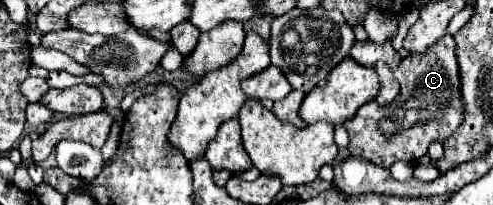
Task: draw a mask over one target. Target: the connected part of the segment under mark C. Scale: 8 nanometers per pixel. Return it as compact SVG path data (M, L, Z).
M444 35L428 53L412 53L402 59L394 77L400 83L400 95L390 105L366 103L350 121L344 123L352 155L364 157L380 167L390 167L396 161L416 163L428 153L430 143L446 141L462 123L462 101L460 101L460 71L454 53L452 35Z

